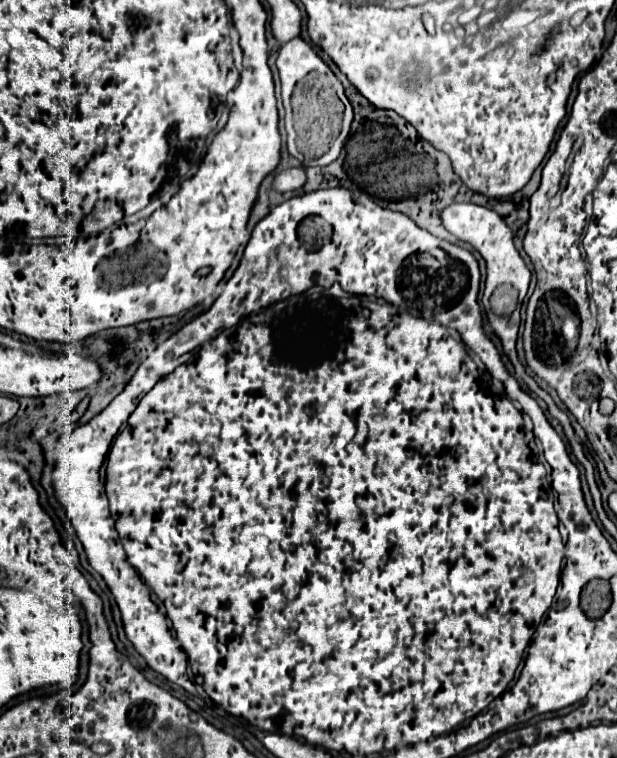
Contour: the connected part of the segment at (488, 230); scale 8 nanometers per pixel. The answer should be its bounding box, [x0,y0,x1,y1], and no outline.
[440,202,532,300]

